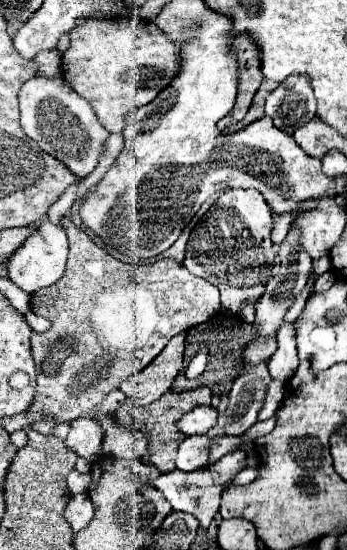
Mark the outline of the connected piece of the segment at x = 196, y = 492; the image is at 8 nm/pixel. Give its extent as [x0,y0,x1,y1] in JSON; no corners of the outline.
[152,452,246,528]

